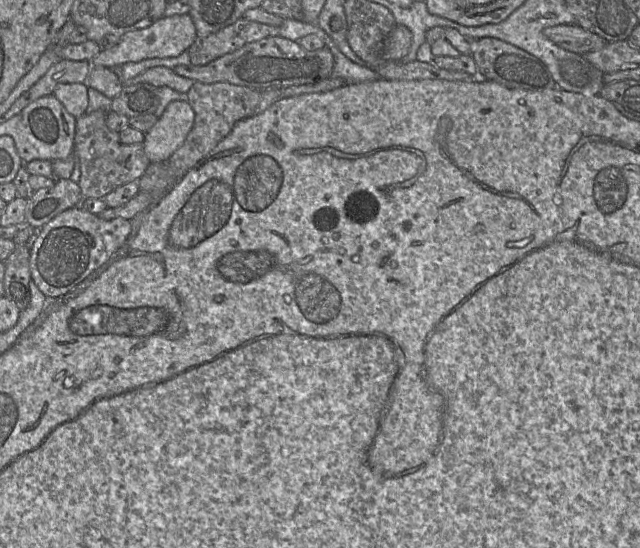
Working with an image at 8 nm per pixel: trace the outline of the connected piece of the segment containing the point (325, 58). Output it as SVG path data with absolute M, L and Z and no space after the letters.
M270 36L247 43L234 52L225 54L206 65L178 65L173 68L173 71L180 76L201 83L228 82L263 91L267 88L285 88L318 83L331 78L333 66L333 55L326 47L308 51L301 47L297 41L281 36Z

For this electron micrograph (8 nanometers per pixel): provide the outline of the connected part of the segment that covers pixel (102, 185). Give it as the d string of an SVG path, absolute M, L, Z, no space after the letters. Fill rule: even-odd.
M98 110L76 119L74 150L80 167L78 186L84 198L103 199L116 188L139 181L151 164L143 144L122 144L119 133L106 126L106 116Z

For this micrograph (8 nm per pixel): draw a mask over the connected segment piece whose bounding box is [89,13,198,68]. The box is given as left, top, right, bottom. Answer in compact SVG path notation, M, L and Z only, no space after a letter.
M189 13L162 16L149 27L125 33L117 45L102 48L99 54L89 62L92 66L114 68L149 58L177 57L188 50L197 36L195 24Z

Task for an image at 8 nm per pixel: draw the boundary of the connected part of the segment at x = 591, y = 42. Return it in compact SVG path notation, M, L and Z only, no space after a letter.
M577 24L548 27L544 29L543 33L559 47L580 55L599 51L608 44L604 38L581 28Z

